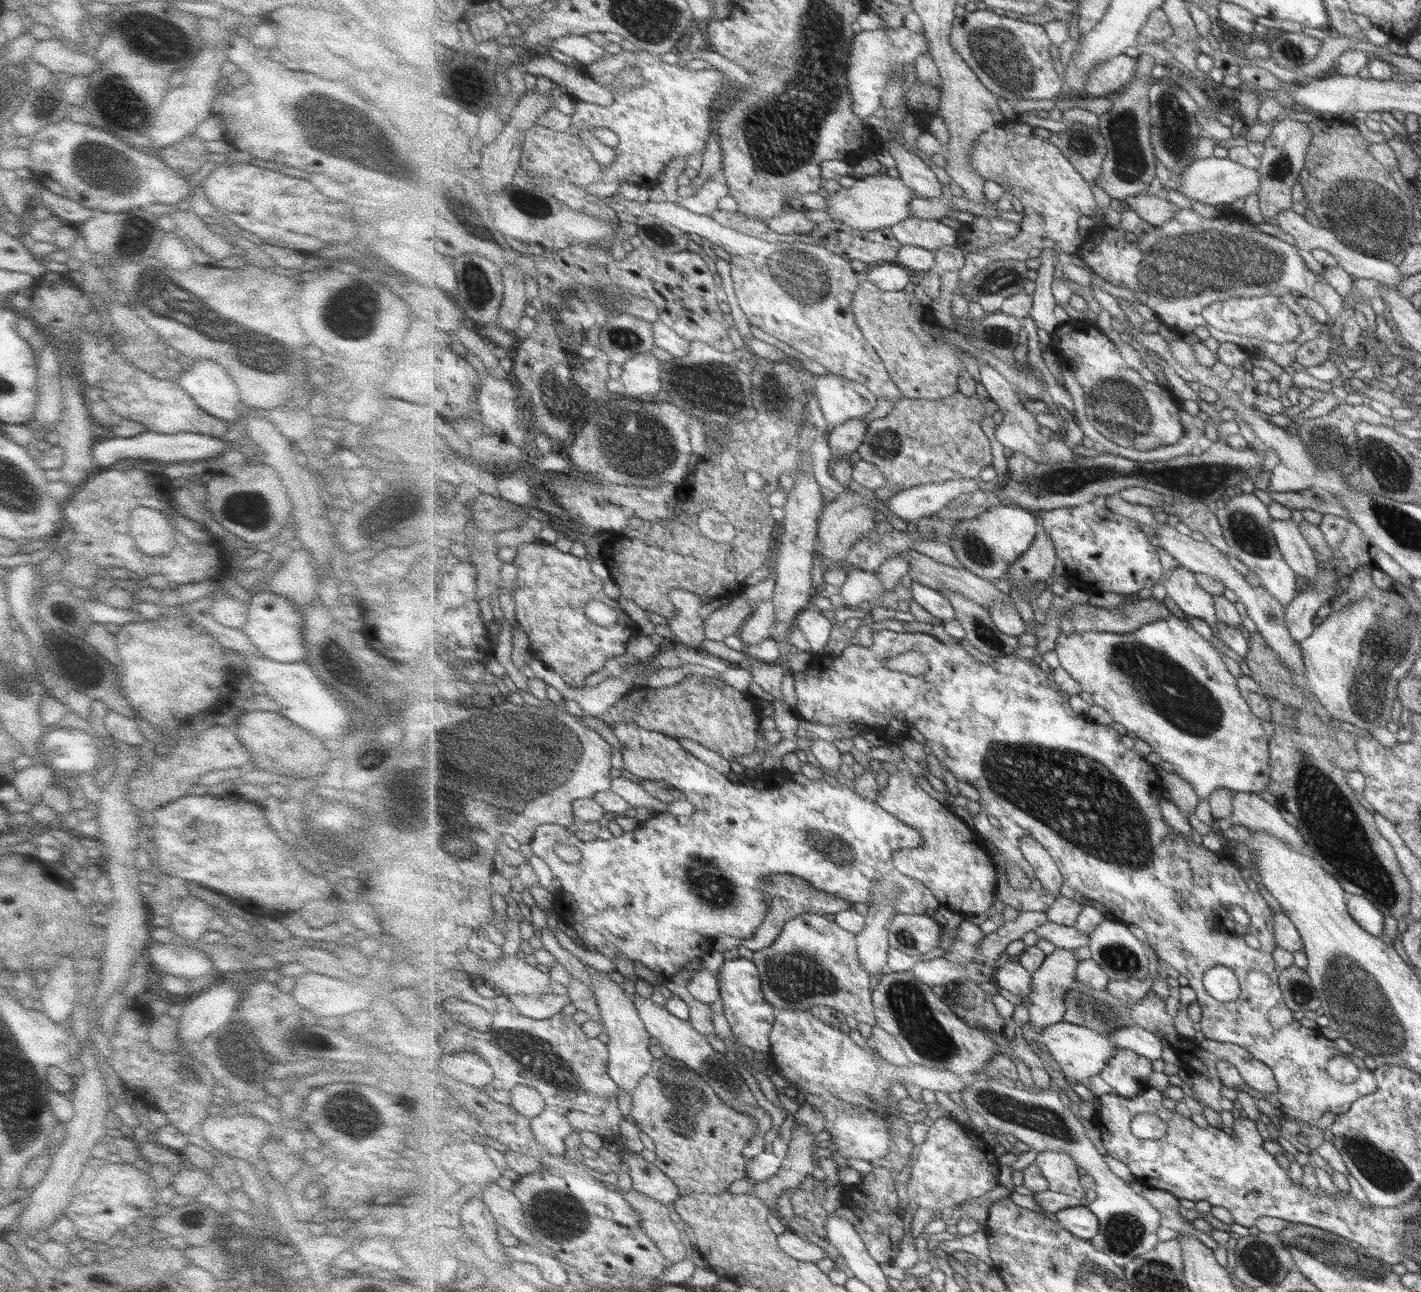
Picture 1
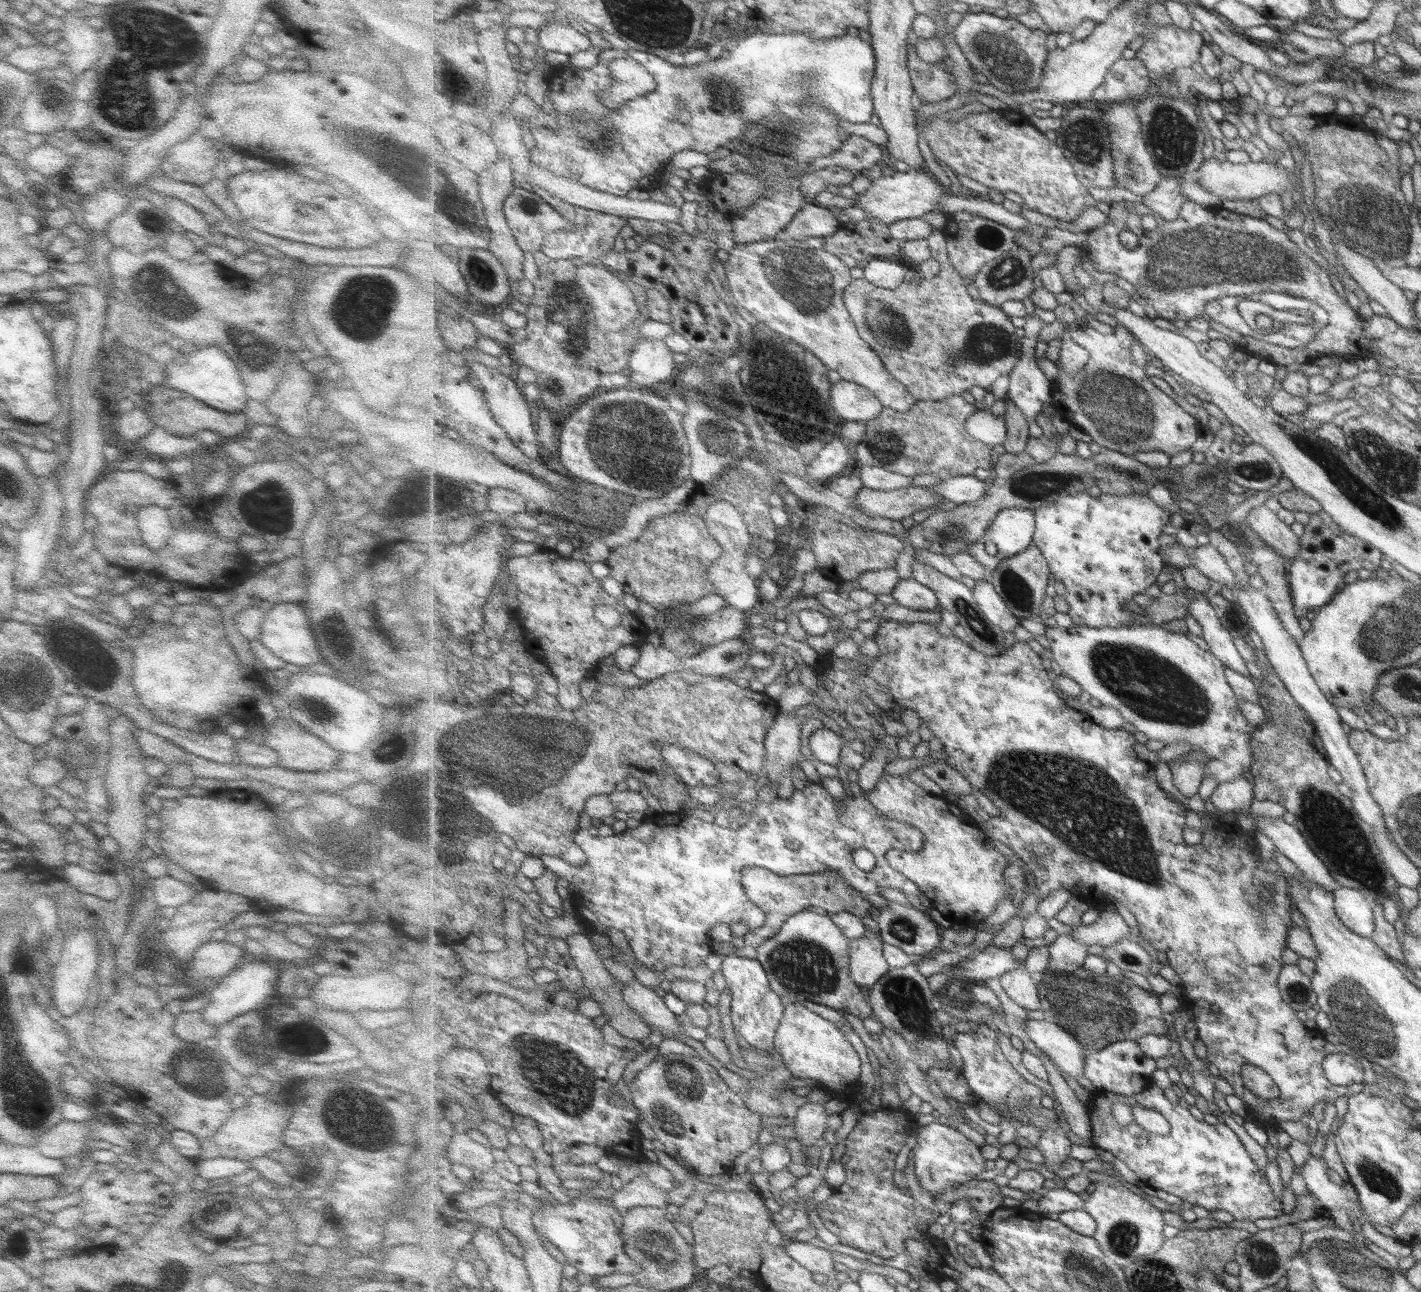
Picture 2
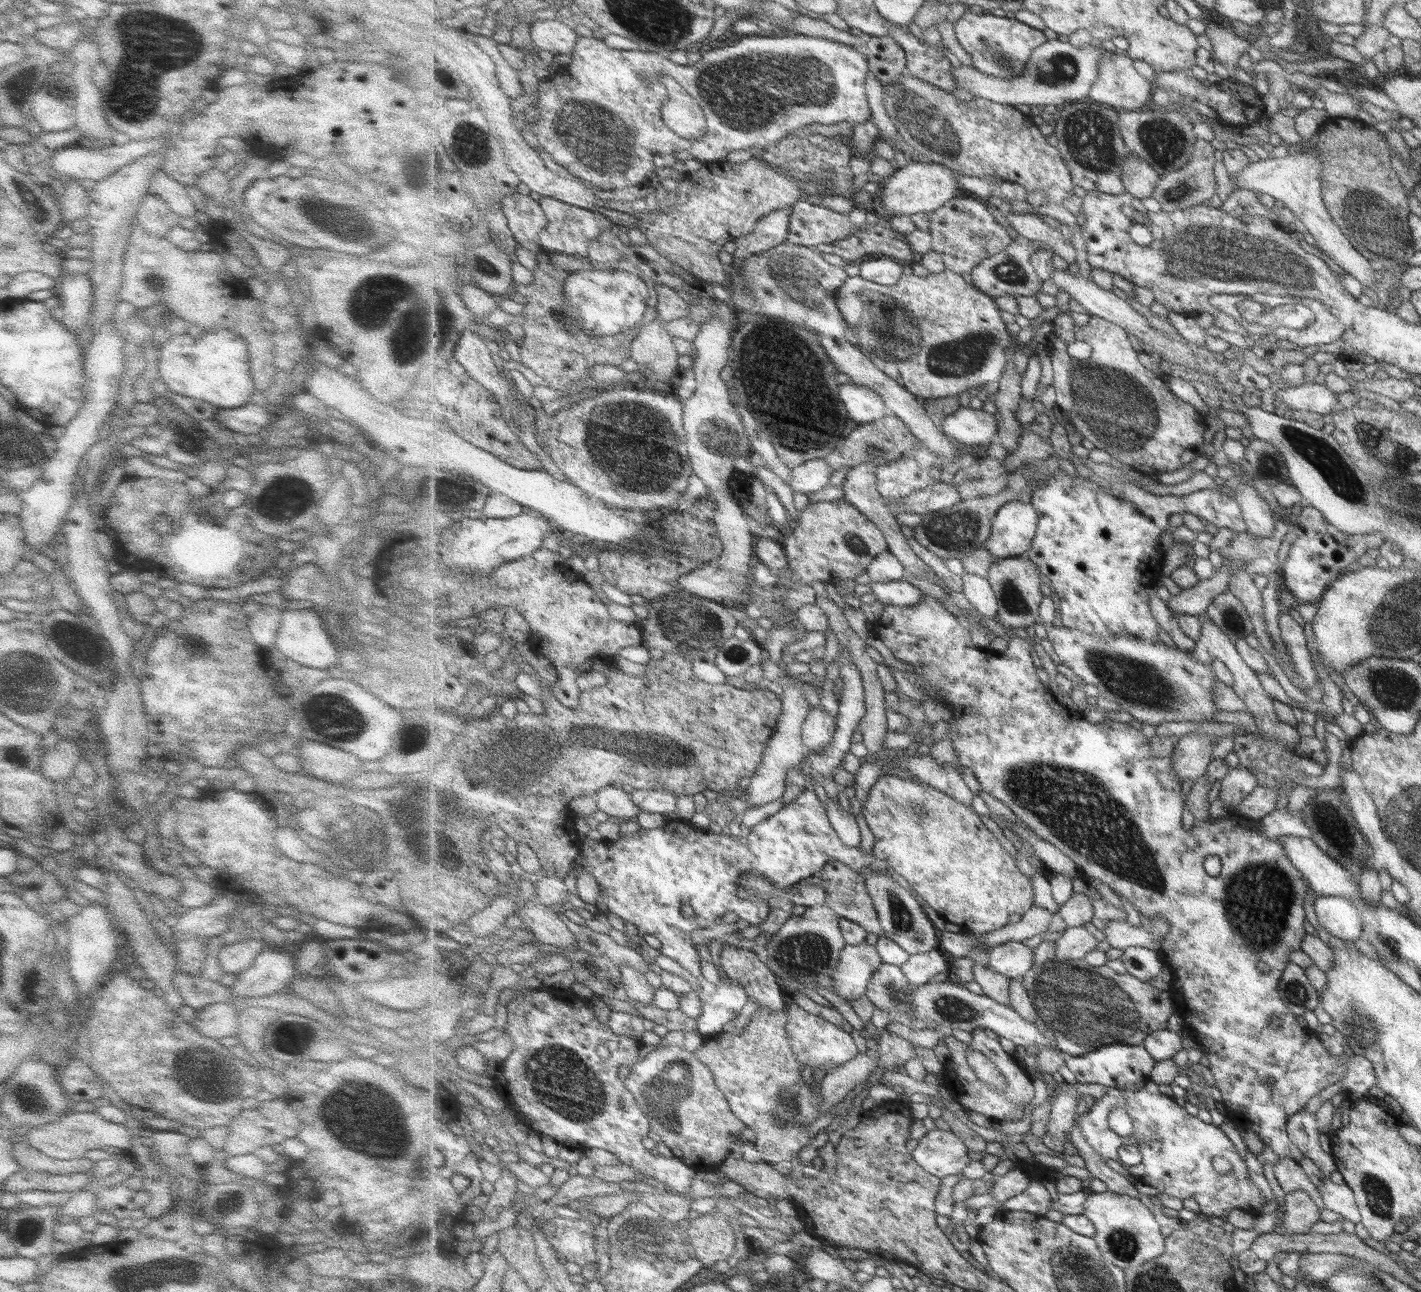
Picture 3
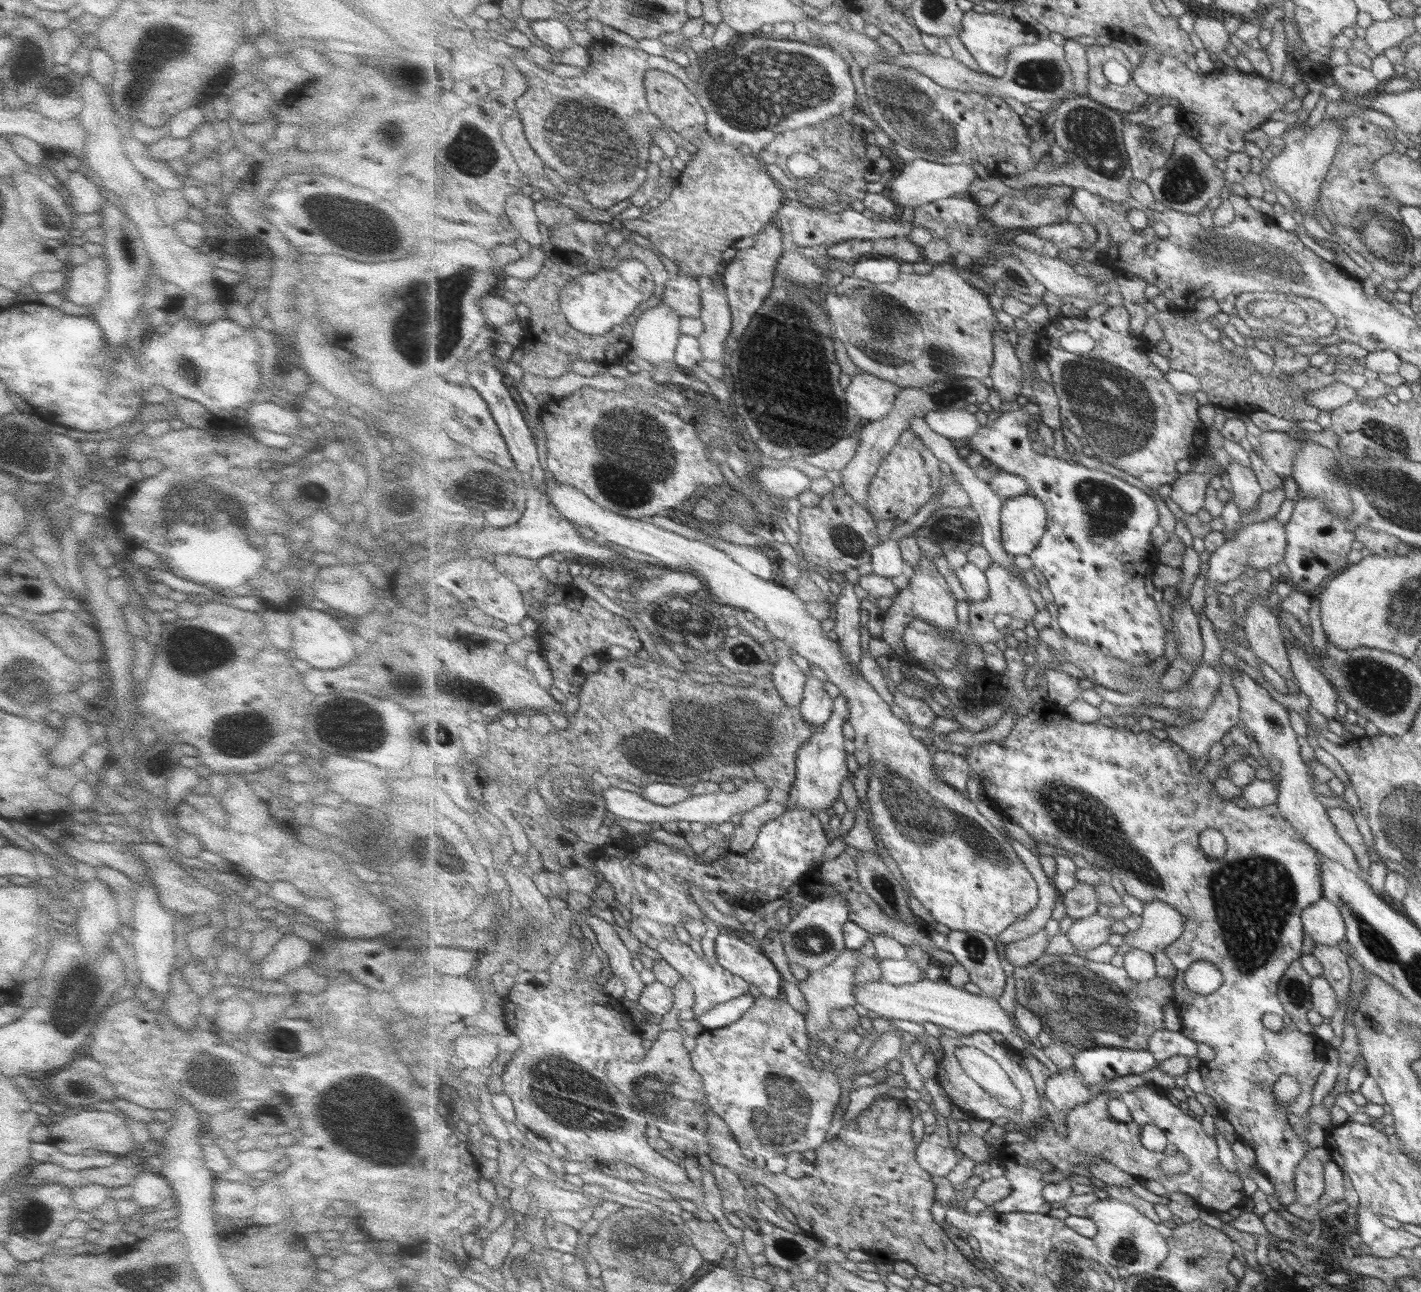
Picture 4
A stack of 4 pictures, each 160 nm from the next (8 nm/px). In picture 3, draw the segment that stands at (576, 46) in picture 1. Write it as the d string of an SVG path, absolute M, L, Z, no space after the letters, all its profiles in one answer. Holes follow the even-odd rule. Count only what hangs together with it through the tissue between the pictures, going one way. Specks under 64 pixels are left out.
M551 15L537 18L530 29L534 46L553 55L571 55L580 37L568 24Z

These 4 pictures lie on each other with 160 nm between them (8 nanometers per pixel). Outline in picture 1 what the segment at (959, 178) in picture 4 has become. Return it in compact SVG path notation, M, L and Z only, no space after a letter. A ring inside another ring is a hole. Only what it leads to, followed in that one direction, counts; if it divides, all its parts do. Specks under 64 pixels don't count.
M887 175L867 176L864 180L857 181L853 188L842 188L830 194L826 198L827 213L832 221L839 222L849 229L866 232L879 231L892 228L899 222L913 217L911 202L915 197L915 193L900 178L891 179Z

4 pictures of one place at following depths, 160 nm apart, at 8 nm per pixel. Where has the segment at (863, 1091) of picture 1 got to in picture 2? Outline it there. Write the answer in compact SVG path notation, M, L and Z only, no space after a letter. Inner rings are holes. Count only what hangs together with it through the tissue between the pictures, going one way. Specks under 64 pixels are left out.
M786 1003L784 1017L776 1032L775 1048L781 1053L781 1058L794 1076L795 1081L817 1085L824 1089L831 1098L841 1102L847 1101L850 1106L859 1105L865 1109L865 1103L860 1102L861 1058L847 1035L834 1022L823 1018L816 1011L809 1010L809 1007L804 1003ZM933 1067L926 1074L940 1086L948 1097L968 1104L977 1100L971 1085L957 1068Z

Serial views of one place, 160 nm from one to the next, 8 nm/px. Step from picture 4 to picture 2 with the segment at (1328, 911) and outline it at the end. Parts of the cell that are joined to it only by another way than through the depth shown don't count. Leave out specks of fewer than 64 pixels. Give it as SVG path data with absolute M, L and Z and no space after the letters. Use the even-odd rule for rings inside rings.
M1334 887L1334 913L1353 934L1368 939L1374 929L1371 901L1352 888Z

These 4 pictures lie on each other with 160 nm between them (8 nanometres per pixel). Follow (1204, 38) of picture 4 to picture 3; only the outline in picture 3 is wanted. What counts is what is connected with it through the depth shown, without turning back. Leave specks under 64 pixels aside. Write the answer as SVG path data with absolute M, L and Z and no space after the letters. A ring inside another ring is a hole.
M1218 24L1209 25L1205 34L1213 46L1213 58L1225 66L1231 80L1238 82L1239 58L1251 48L1252 44L1244 37L1239 37L1232 30Z

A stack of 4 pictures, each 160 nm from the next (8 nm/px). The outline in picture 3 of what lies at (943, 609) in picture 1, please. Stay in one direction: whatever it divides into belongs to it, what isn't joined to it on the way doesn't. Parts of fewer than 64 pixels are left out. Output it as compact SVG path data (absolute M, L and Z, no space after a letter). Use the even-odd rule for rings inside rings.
M904 579L891 582L870 583L876 600L885 605L915 606L926 596L917 586Z

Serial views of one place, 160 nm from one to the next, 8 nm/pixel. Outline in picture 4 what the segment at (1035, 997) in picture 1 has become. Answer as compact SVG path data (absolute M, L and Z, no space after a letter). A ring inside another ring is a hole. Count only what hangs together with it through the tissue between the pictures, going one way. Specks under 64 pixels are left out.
M1099 913L1082 918L1073 923L1068 930L1069 941L1075 947L1077 955L1087 956L1087 952L1106 944L1111 932L1111 924L1118 918L1101 916Z

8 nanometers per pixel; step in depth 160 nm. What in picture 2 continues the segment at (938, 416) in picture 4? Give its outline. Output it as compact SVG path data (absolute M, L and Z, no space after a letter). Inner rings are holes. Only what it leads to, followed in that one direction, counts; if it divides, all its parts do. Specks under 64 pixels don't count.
M985 409L973 414L966 422L966 427L976 439L990 447L1003 445L1009 434L1004 416L993 416L990 410Z

